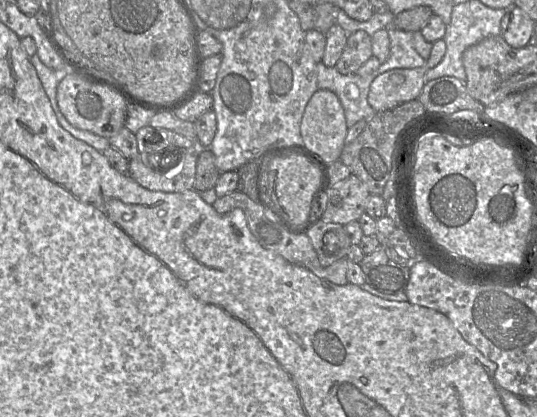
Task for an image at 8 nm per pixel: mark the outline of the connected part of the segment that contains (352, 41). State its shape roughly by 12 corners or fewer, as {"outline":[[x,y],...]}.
{"outline":[[366,31],[348,33],[335,68],[355,74],[372,56]]}

